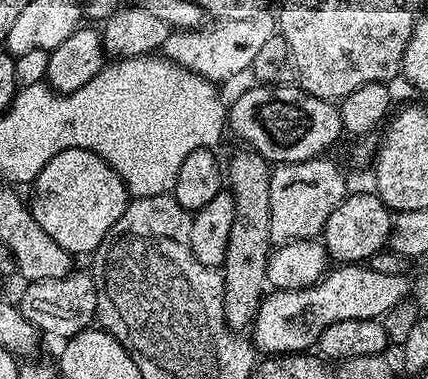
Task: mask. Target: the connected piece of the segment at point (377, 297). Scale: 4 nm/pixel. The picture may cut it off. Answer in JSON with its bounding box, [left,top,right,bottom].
[252,265,410,357]

